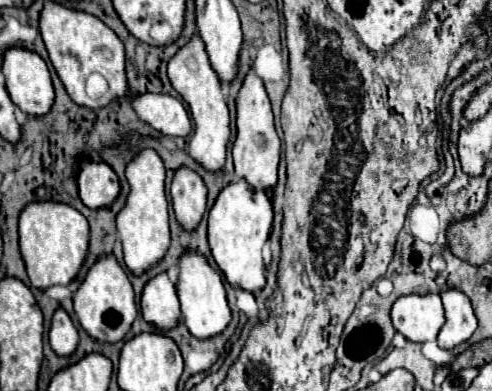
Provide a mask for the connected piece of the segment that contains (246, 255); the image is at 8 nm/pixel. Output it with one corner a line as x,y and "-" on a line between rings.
247,180
229,182
217,196
209,212
209,246
211,254
233,288
247,292
261,290
265,286
265,264
261,248
269,238
273,224
273,208
265,192
259,192
247,184

